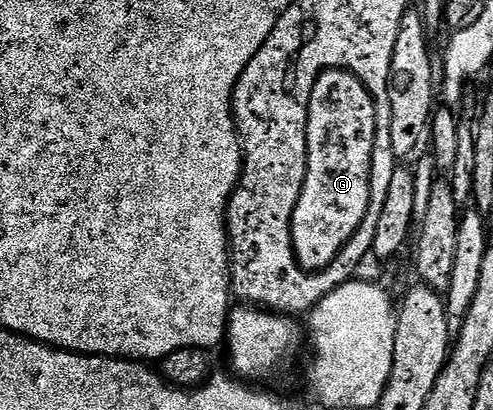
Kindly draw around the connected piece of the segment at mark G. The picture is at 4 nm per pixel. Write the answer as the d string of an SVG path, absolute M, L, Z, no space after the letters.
M330 69L318 75L313 92L309 98L309 116L307 117L307 165L305 166L305 180L303 189L297 198L297 204L293 210L293 219L289 222L289 232L293 238L294 256L297 258L299 267L304 271L321 272L325 267L331 265L336 259L353 234L356 233L369 209L369 166L373 156L373 146L377 136L377 107L373 104L373 94L361 83L360 78L351 71L338 71Z

